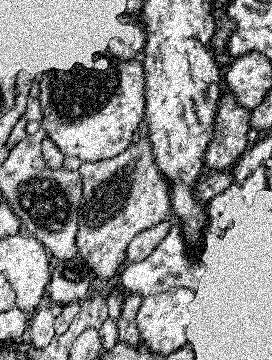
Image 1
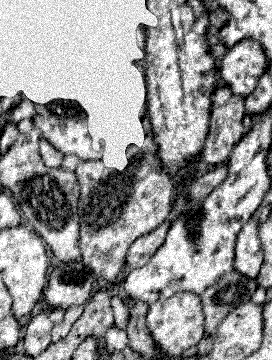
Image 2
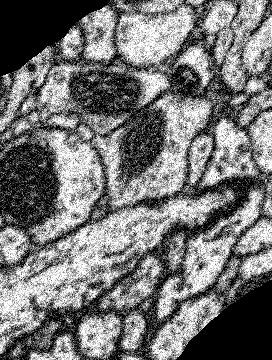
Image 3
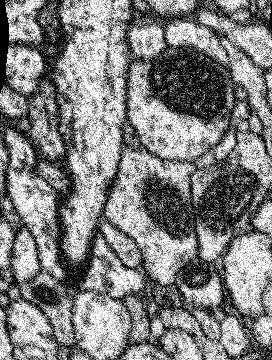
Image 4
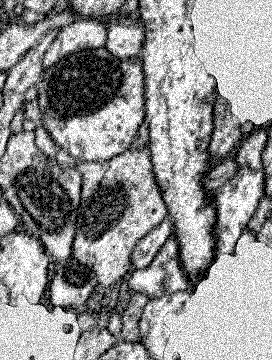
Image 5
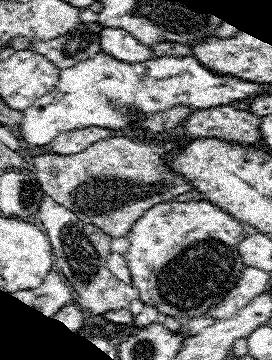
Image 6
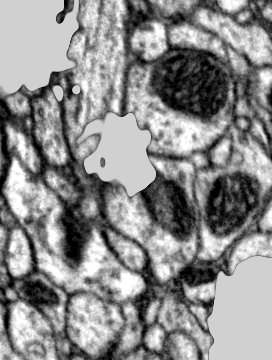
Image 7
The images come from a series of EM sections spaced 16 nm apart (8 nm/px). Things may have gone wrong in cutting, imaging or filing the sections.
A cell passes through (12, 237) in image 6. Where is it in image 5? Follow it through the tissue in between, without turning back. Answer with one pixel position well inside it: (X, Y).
(18, 259)

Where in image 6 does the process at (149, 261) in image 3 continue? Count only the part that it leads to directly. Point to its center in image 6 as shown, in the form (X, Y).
(223, 121)

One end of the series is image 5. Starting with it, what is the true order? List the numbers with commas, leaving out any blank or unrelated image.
5, 4, 3, 1, 7, 2, 6

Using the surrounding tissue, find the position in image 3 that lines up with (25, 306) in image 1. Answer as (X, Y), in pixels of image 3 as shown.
(190, 12)

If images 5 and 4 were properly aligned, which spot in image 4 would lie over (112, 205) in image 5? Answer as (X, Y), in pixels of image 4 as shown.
(159, 205)

